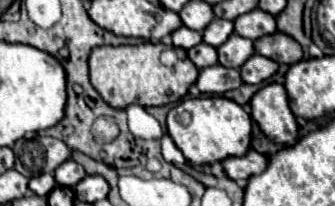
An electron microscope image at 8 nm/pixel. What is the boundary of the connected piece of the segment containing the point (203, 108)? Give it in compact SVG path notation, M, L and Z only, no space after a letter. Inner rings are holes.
M200 97L200 99L186 99L168 113L168 135L176 143L176 147L182 151L182 155L192 163L192 165L210 165L216 161L224 161L228 157L242 157L250 149L250 139L252 139L252 117L232 99L226 97ZM182 115L188 115L188 121L182 123Z

